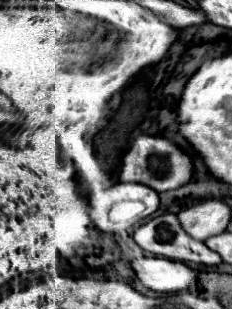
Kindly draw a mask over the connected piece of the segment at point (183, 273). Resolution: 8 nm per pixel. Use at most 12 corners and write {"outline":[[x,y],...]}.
{"outline":[[164,257],[130,265],[158,293],[184,291],[196,281],[188,265]]}

